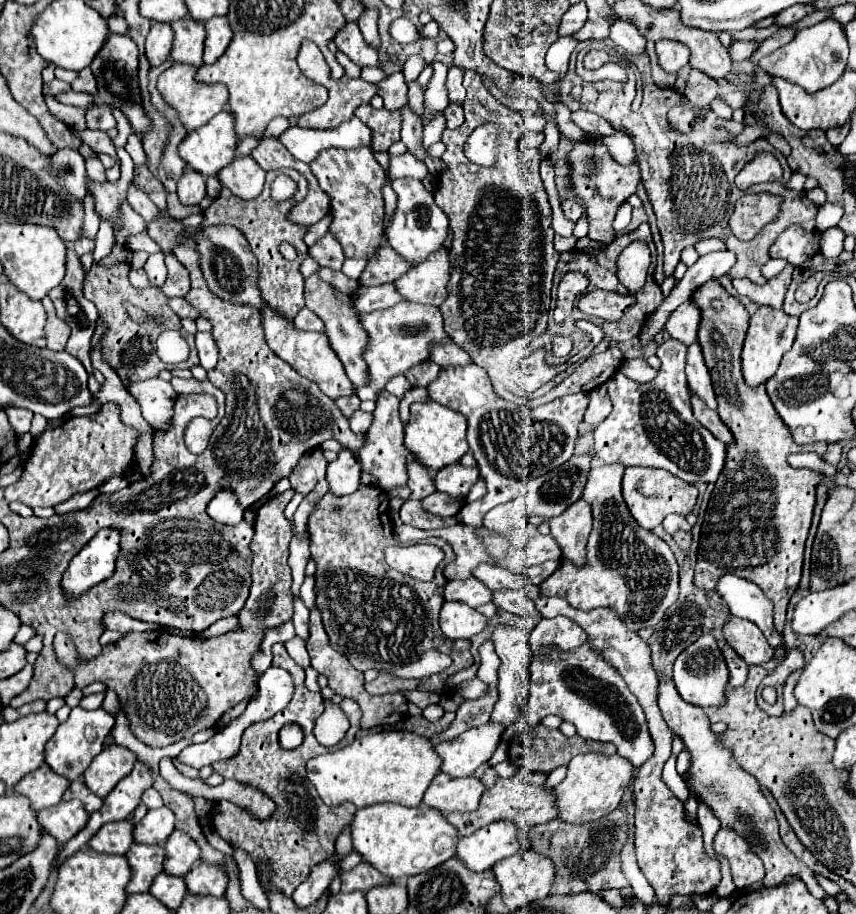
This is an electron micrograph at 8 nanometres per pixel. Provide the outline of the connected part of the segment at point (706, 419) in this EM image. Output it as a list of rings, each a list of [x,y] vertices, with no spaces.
[[[695,395],[691,397],[691,407],[693,407],[695,419],[697,419],[703,427],[707,427],[715,437],[719,437],[725,445],[733,445],[733,443],[735,443],[735,439],[731,437],[729,427],[719,419],[717,411],[711,411],[711,409],[709,409],[707,405],[703,405],[703,401],[697,399]]]

